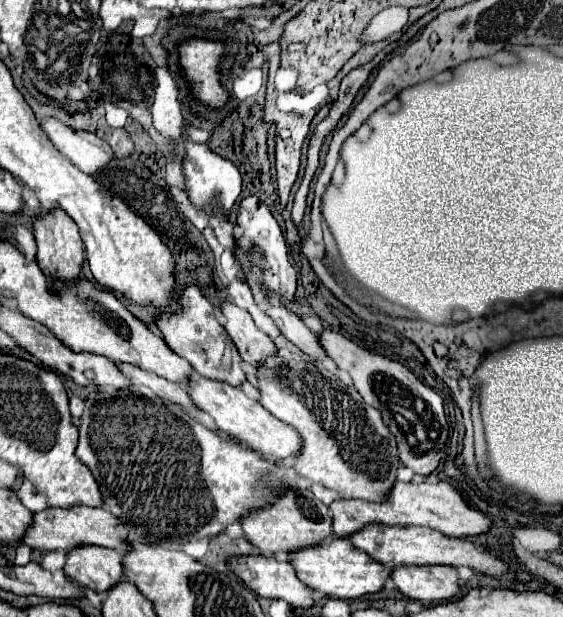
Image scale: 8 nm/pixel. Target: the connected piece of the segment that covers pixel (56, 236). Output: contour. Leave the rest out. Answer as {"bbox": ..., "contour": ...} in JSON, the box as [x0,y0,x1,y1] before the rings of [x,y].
{"bbox":[33,208,85,280],"contour":[[[53,208],[53,212],[41,210],[41,214],[33,220],[33,232],[37,240],[37,260],[45,274],[57,274],[61,280],[71,280],[81,272],[85,250],[79,228],[73,224],[73,220],[69,220],[69,216],[61,212],[61,208]]]}

